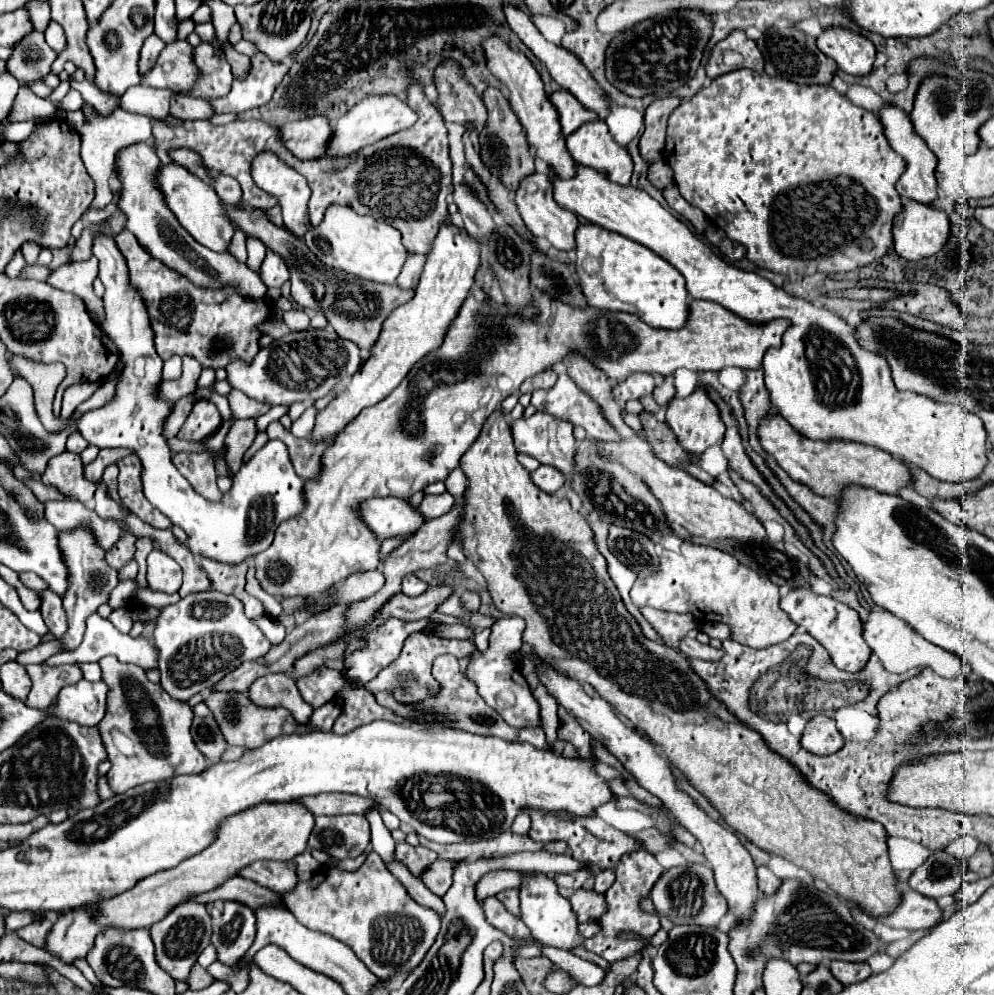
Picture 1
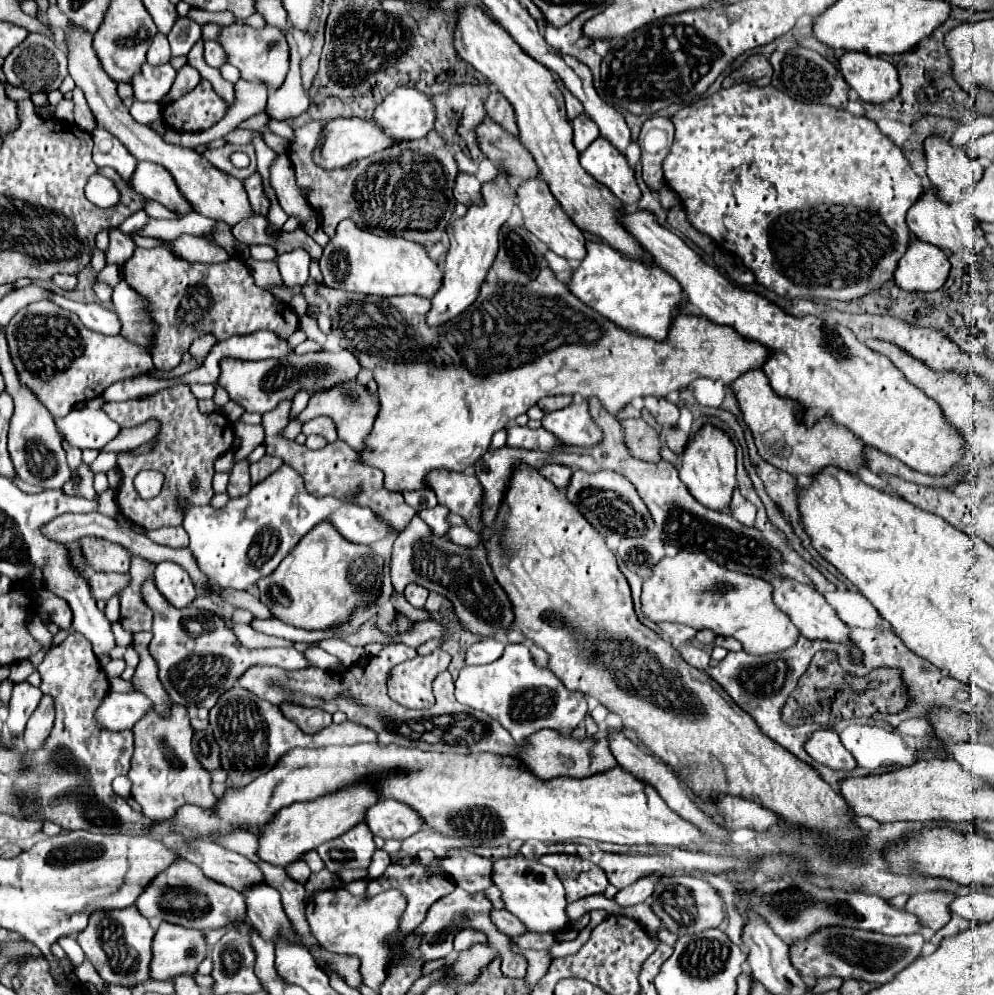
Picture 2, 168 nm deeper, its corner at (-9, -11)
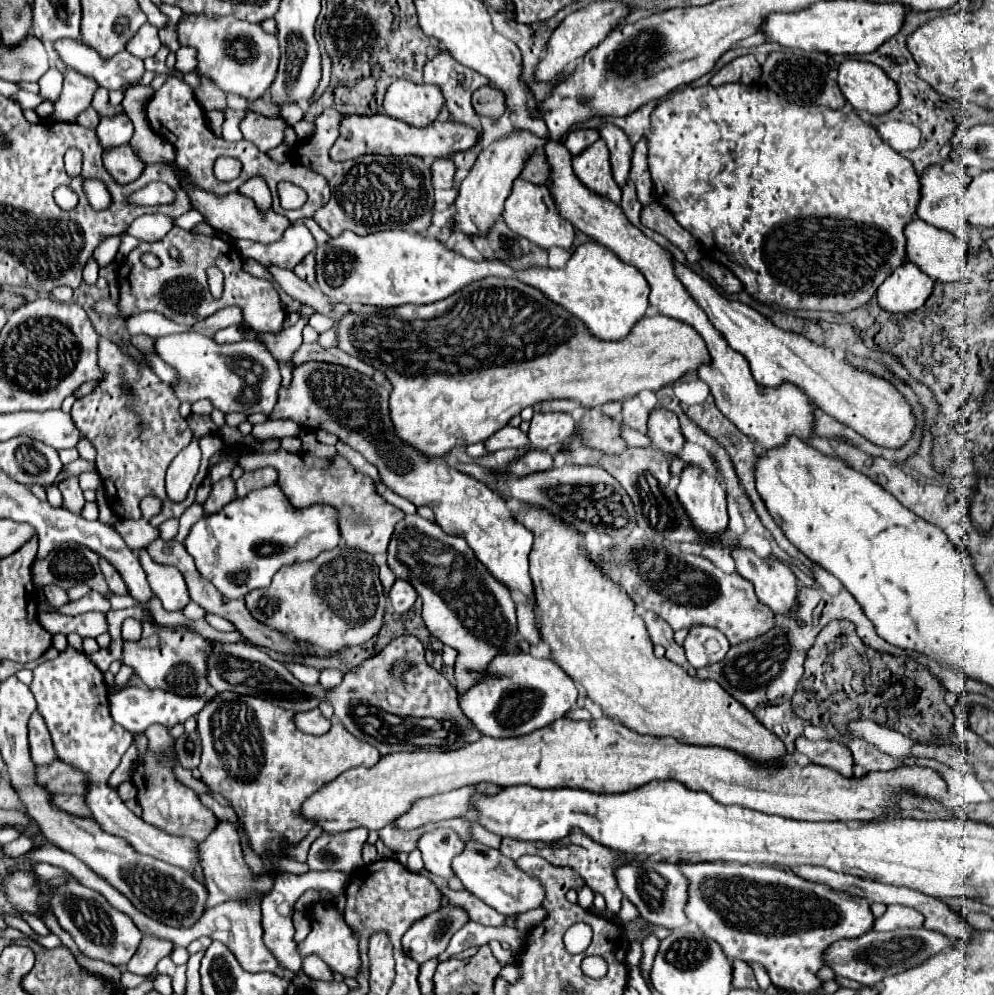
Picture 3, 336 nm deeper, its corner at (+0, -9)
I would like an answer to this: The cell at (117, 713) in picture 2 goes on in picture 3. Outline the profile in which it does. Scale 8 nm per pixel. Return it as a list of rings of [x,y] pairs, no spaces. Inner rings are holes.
[[[128,687],[120,691],[118,695],[110,695],[110,713],[112,719],[122,725],[124,729],[132,731],[134,735],[144,733],[150,725],[158,723],[164,727],[174,727],[178,723],[184,723],[190,717],[196,717],[212,697],[202,697],[202,695],[176,695],[172,691],[164,689],[146,689],[146,687]]]

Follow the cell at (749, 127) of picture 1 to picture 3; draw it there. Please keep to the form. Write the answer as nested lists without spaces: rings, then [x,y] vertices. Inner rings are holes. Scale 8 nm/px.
[[[704,85],[674,91],[664,101],[660,101],[650,115],[650,129],[644,137],[648,141],[648,169],[652,175],[656,201],[666,207],[674,215],[674,219],[696,237],[696,241],[704,249],[704,255],[730,269],[744,285],[744,291],[758,303],[776,303],[778,307],[788,311],[850,313],[858,307],[864,307],[874,297],[876,289],[884,283],[884,279],[890,277],[894,269],[898,269],[906,261],[904,227],[916,215],[916,207],[920,201],[920,179],[912,167],[912,161],[888,147],[880,139],[878,131],[856,115],[846,115],[840,109],[834,111],[814,105],[794,105],[778,97],[776,93],[770,93],[770,89],[766,89],[764,85]]]

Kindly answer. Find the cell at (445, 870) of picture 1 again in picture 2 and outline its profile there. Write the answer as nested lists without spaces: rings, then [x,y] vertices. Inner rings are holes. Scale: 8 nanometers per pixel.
[[[455,889],[453,893],[445,895],[443,899],[435,901],[431,905],[431,909],[427,911],[427,919],[415,929],[417,935],[423,937],[423,943],[421,943],[421,957],[423,961],[431,961],[431,959],[443,959],[447,957],[451,951],[453,951],[453,935],[457,931],[461,931],[463,927],[471,927],[471,929],[477,929],[481,933],[485,933],[489,937],[489,943],[495,945],[495,949],[499,951],[501,955],[501,971],[507,975],[507,977],[525,977],[525,969],[527,969],[527,961],[521,957],[521,955],[515,955],[511,951],[507,951],[507,937],[503,933],[497,931],[497,927],[491,923],[491,913],[493,909],[493,903],[483,895],[483,893],[465,893],[463,889]]]

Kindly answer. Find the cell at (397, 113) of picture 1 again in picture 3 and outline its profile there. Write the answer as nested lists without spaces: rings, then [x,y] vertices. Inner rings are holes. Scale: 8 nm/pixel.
[[[394,81],[384,97],[384,111],[392,117],[398,117],[400,121],[410,121],[410,125],[430,125],[430,121],[436,121],[440,111],[444,107],[444,95],[438,85],[418,85],[412,81]]]

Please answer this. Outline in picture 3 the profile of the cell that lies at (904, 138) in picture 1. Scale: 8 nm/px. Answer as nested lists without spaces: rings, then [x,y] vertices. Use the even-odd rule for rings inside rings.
[[[914,219],[910,227],[904,229],[906,233],[906,257],[910,263],[914,263],[922,273],[926,273],[930,279],[938,283],[956,283],[964,279],[966,271],[966,255],[968,247],[962,239],[950,237],[950,233],[942,233],[940,229],[934,229],[932,225],[926,225],[924,221]]]

